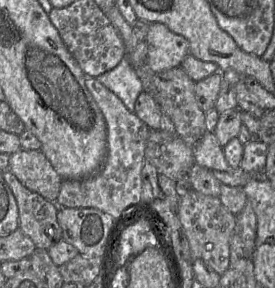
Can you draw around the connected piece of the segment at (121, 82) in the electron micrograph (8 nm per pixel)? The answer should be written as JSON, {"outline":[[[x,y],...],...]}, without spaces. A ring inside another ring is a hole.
{"outline":[[[127,57],[112,70],[95,77],[121,99],[126,108],[134,113],[135,102],[143,91],[143,84]]]}

